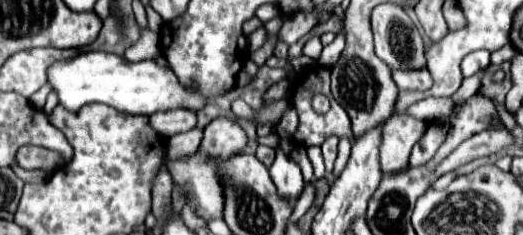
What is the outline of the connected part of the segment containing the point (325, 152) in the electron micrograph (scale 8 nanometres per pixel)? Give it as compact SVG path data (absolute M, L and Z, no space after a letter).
M332 136L332 138L326 138L326 142L322 144L322 156L324 156L324 164L326 164L326 170L332 172L334 168L334 160L336 160L336 150L338 148L338 136Z

